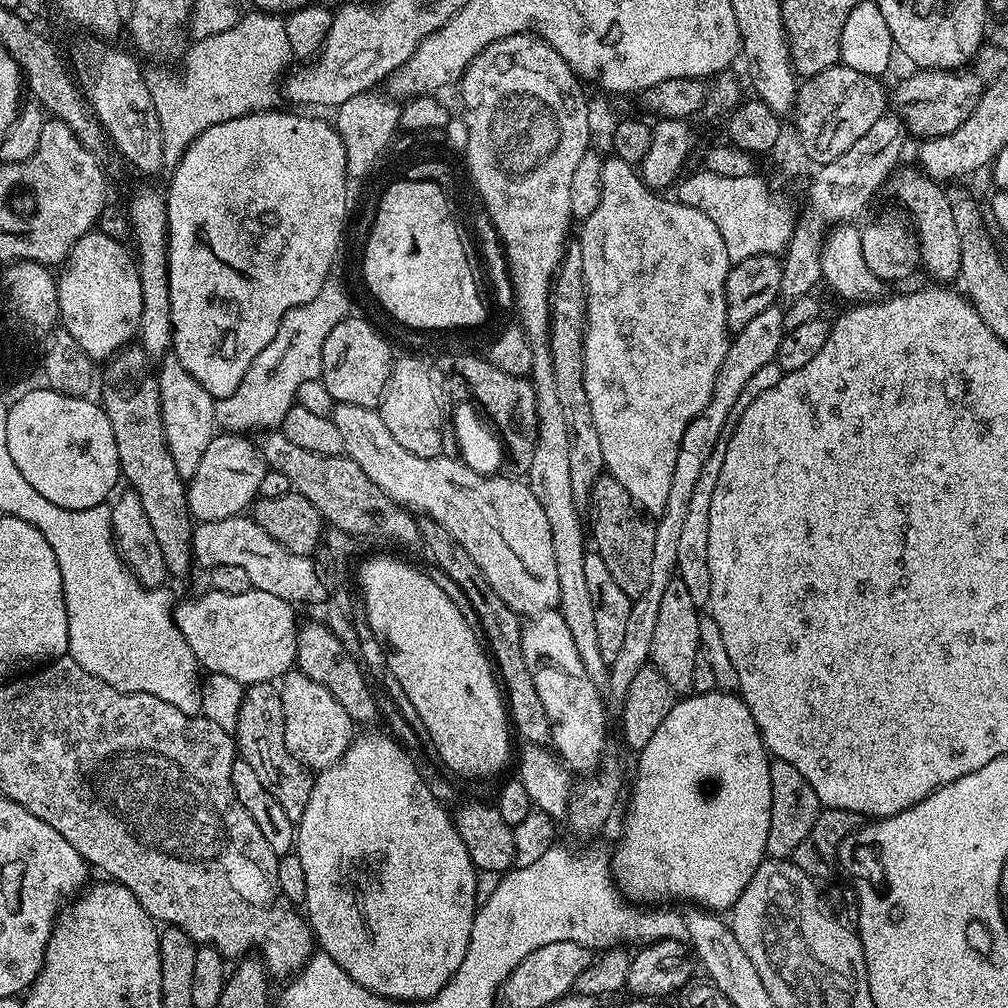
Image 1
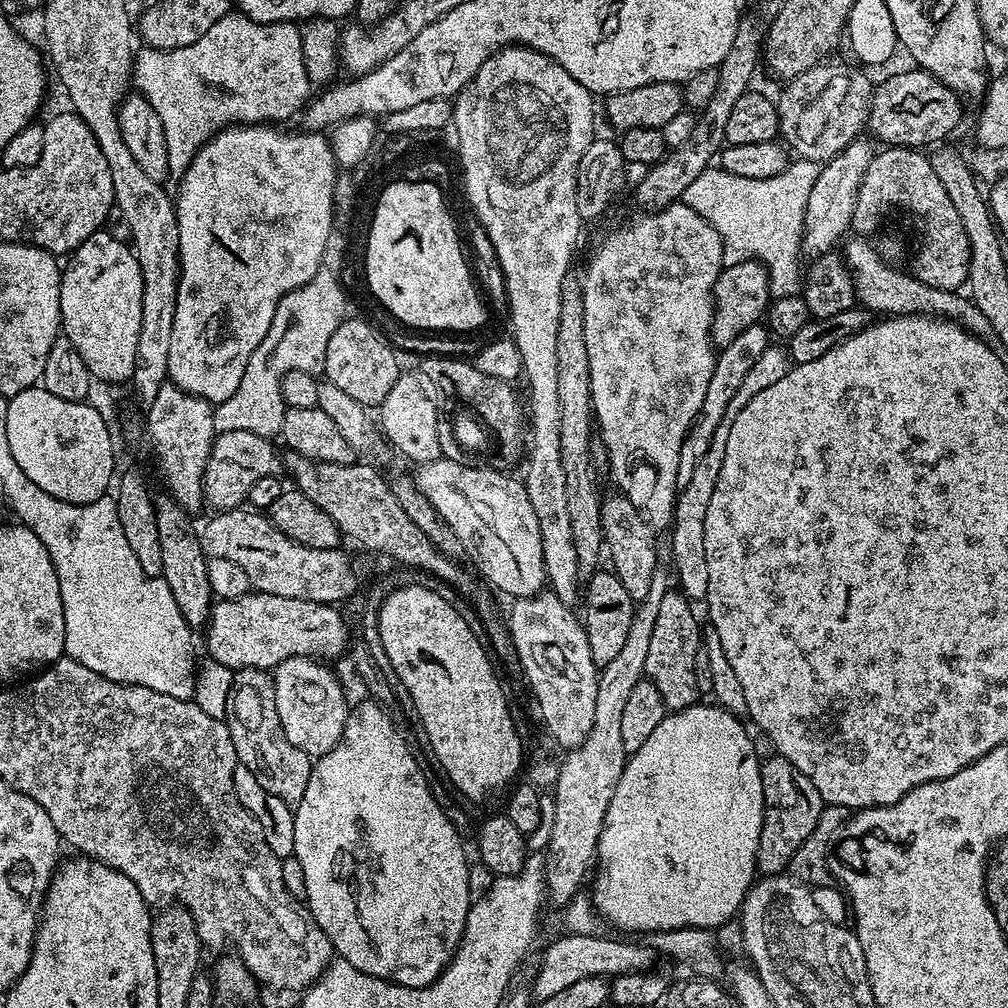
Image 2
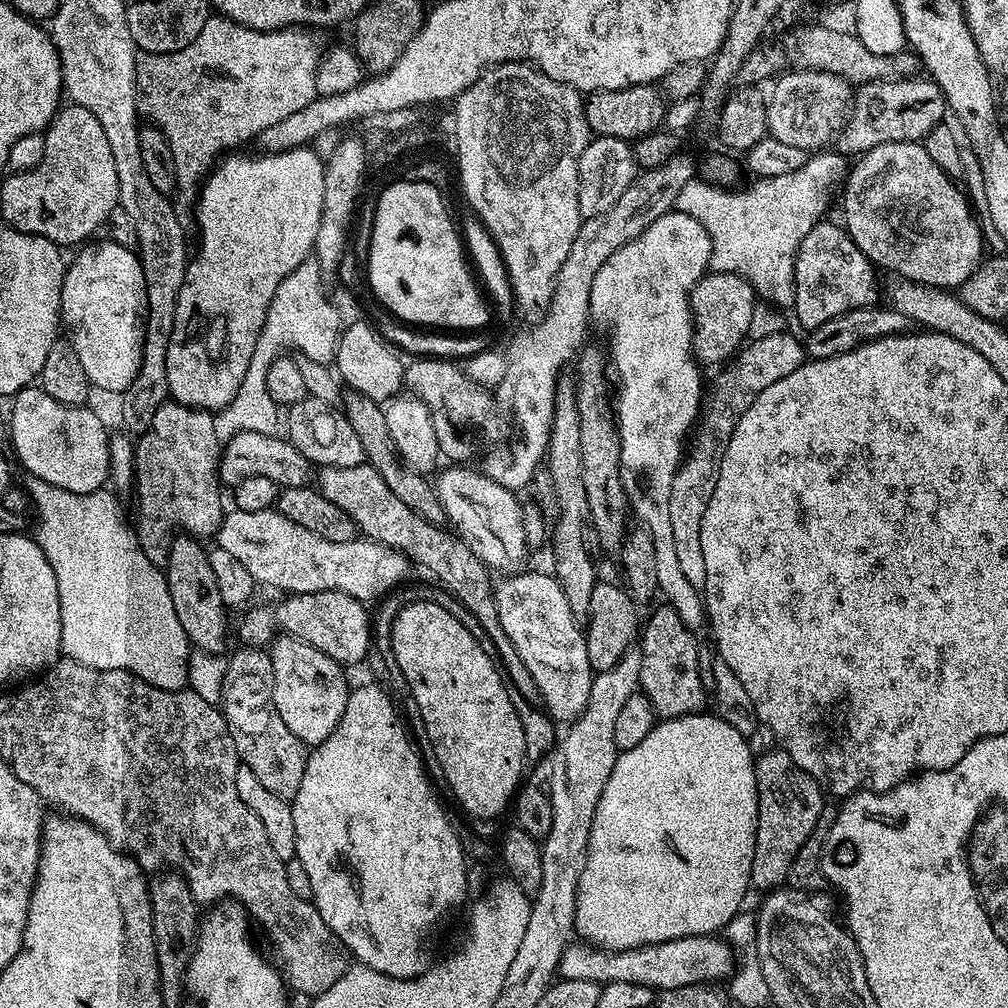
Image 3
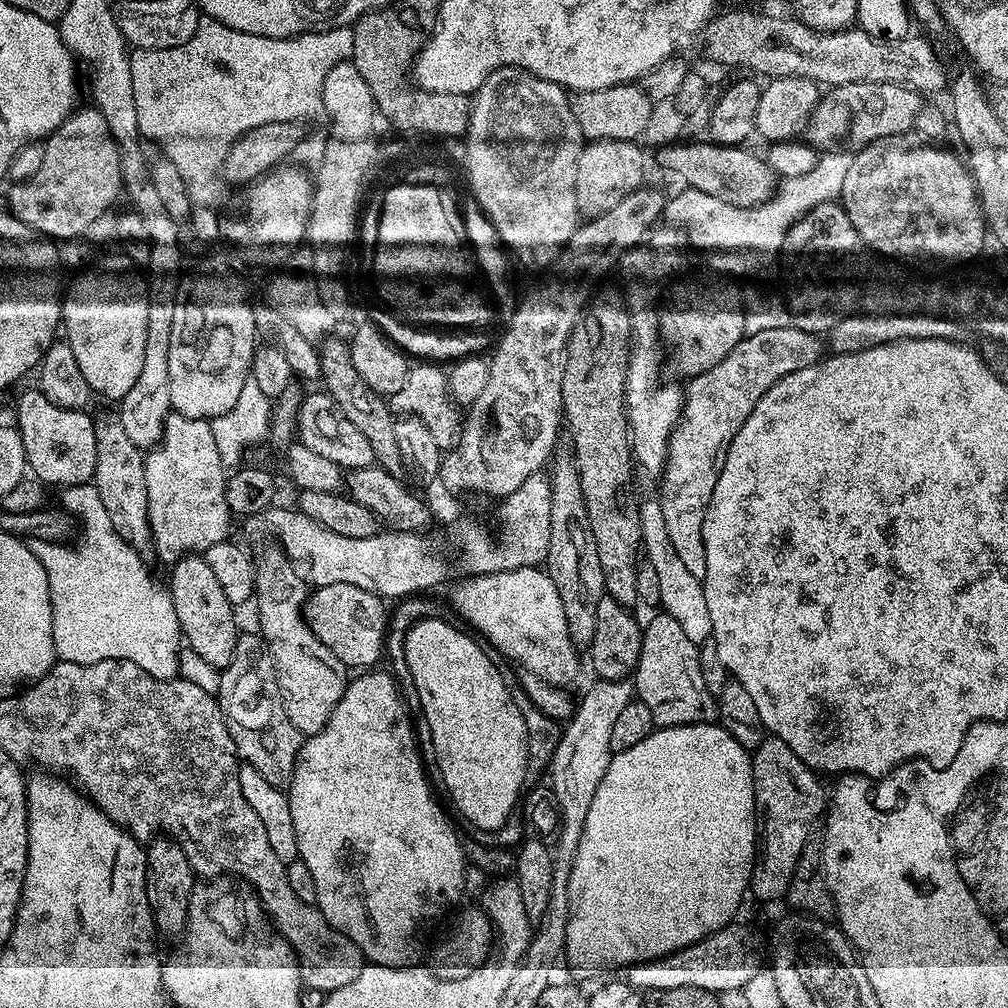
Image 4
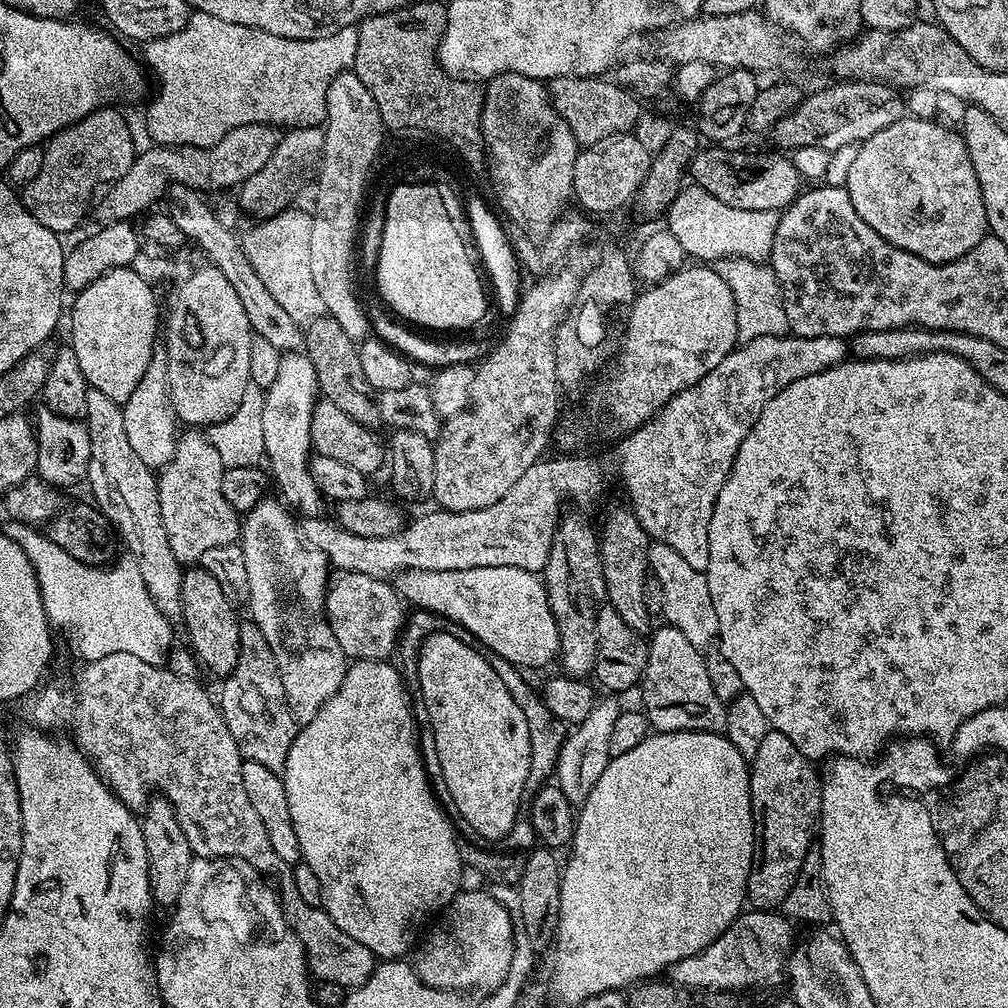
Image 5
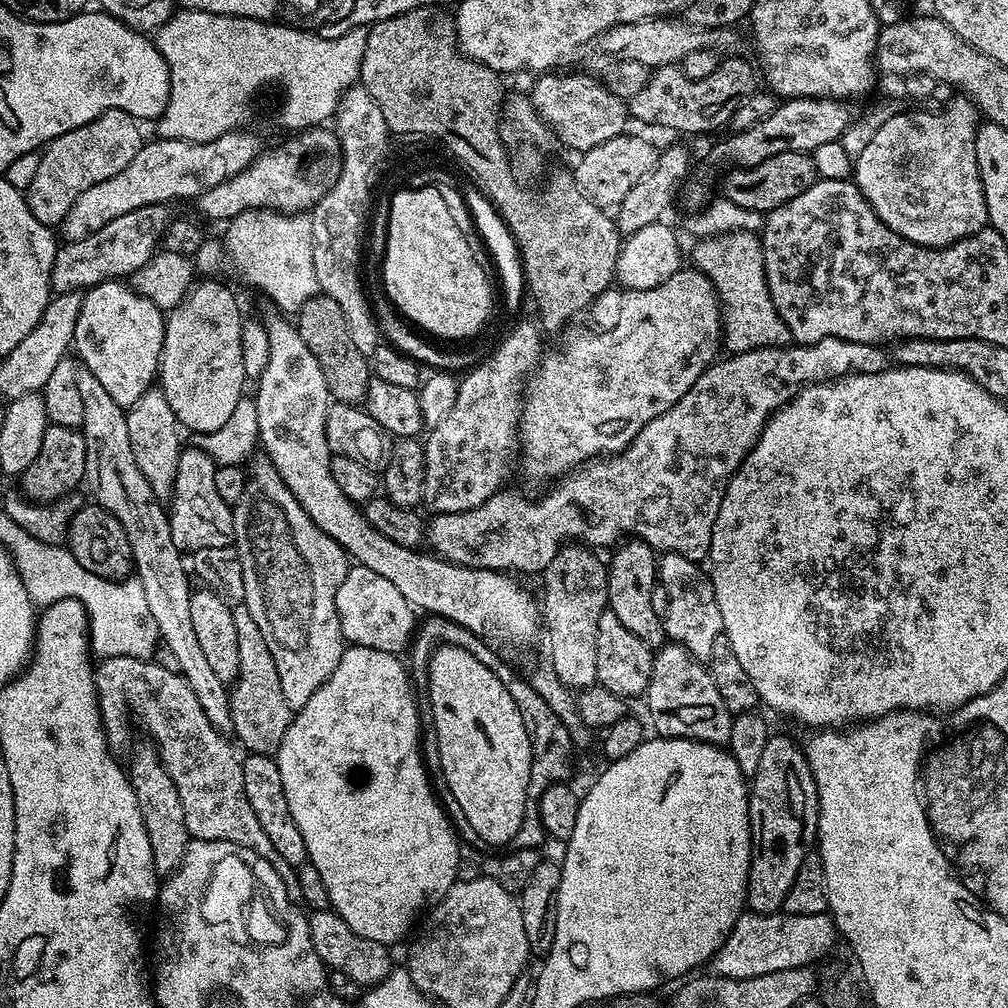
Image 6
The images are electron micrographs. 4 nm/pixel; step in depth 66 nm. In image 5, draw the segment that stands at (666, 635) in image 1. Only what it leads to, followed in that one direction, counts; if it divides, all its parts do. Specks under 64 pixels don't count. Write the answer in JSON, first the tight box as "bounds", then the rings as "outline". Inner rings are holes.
{"bounds":[638,626,727,732],"outline":[[[671,626],[657,627],[648,640],[648,657],[638,693],[644,699],[642,711],[656,732],[718,732],[726,726],[727,707],[710,686],[705,653]]]}

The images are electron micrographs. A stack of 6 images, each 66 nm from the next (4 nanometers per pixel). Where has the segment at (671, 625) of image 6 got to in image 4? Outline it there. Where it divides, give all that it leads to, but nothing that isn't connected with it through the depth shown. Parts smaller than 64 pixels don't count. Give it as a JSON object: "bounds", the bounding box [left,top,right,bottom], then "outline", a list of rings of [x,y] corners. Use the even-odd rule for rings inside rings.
{"bounds":[640,499,711,646],"outline":[[[659,499],[640,500],[640,525],[642,526],[643,555],[646,557],[646,562],[654,566],[655,572],[658,573],[662,593],[660,608],[682,625],[682,631],[690,637],[690,642],[699,646],[711,641],[710,609],[706,603],[704,582],[694,578],[694,574],[686,570],[682,558],[678,558],[678,550],[674,550],[674,542],[670,542],[670,534],[666,534],[666,517],[662,515]]]}

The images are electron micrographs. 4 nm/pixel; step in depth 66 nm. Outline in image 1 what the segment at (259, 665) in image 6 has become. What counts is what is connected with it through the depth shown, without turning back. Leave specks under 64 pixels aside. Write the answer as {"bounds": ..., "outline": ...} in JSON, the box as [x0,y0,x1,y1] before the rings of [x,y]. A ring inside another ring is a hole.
{"bounds":[234,683,313,822],"outline":[[[275,683],[250,684],[244,689],[244,701],[238,710],[238,722],[234,739],[239,759],[244,760],[258,774],[262,786],[274,794],[282,805],[282,811],[292,821],[299,822],[306,814],[306,802],[310,802],[313,773],[305,768],[299,760],[294,759],[286,746],[286,722],[282,714],[280,689]]]}

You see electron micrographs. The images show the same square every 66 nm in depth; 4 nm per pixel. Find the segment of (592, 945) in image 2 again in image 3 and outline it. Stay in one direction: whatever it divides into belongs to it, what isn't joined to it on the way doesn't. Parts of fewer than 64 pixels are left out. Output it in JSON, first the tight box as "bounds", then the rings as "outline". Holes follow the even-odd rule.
{"bounds":[558,936,734,990],"outline":[[[712,936],[678,938],[621,952],[593,948],[587,942],[572,942],[560,958],[558,972],[566,980],[585,980],[601,986],[610,982],[634,982],[638,986],[661,990],[701,982],[727,981],[734,972],[734,955],[726,939]]]}

